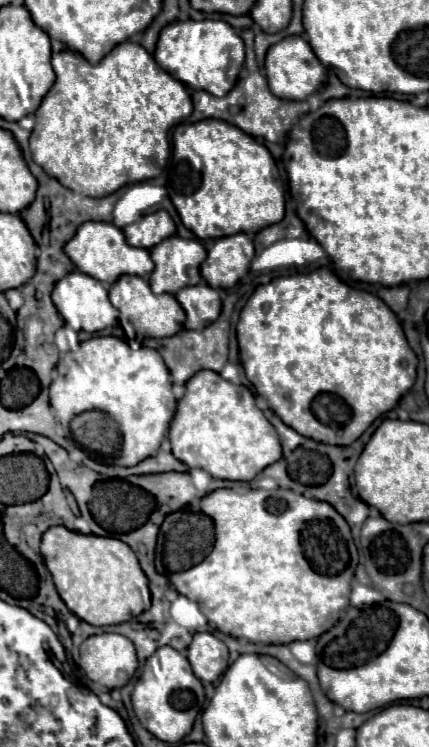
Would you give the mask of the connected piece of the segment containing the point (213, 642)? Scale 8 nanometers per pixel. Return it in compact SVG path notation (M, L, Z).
M208 632L194 634L194 640L188 646L188 660L200 680L216 682L228 668L228 648Z

